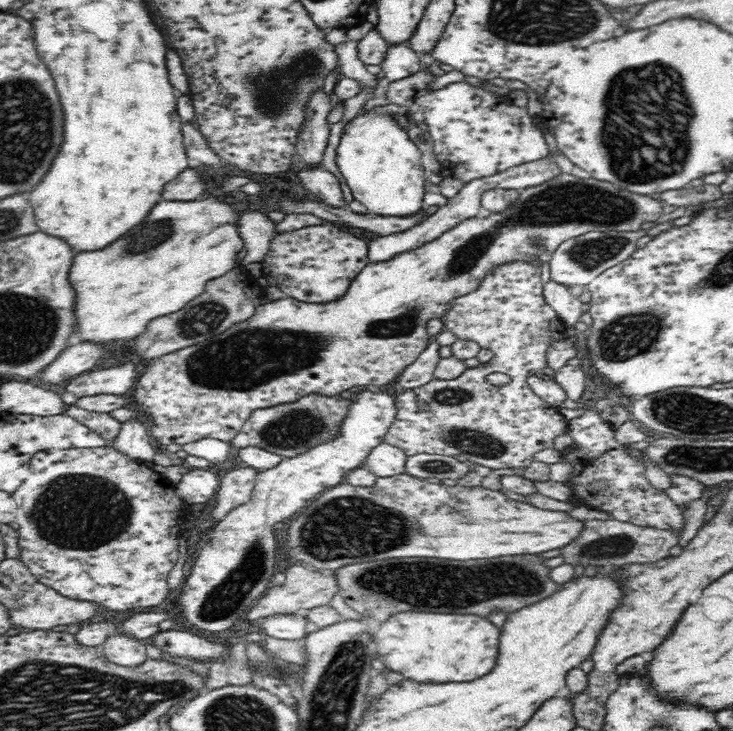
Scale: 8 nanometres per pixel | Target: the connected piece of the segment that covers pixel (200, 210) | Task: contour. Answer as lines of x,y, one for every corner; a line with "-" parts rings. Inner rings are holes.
209,197
204,200
160,201
148,214
142,226
134,226
126,238
110,244
106,250
86,252
74,256
74,266
68,274
78,294
78,320
74,341
107,343
112,340
134,340
160,316
167,316
184,308
202,294
208,280
220,278
236,266
238,252
244,250
244,239
238,233
240,211
226,204
226,198

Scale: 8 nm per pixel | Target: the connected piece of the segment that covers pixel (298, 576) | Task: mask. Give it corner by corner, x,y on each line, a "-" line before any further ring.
298,564
287,568
284,572
285,581
282,586
270,586
267,592
246,612
248,622
255,623
258,618
266,618
276,614
295,614
298,610
310,610
328,605
340,587
335,575
324,575
314,569

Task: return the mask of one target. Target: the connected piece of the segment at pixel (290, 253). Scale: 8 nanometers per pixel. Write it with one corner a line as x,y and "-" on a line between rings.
330,222
288,232
275,232
268,254
262,258
262,275
286,297
322,304
340,298
369,263
369,244

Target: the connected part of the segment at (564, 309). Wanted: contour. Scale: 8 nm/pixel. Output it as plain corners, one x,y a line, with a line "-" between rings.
551,279
545,282
543,295
547,304
554,309
559,321
564,323
569,331
572,330
574,325
580,321
583,303
568,291
568,286
558,284

